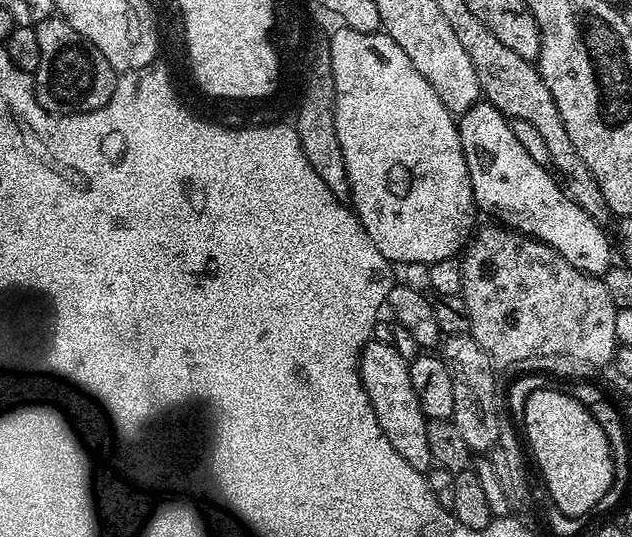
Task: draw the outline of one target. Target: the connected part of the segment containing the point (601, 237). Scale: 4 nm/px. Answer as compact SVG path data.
M477 102L464 115L459 117L460 141L466 158L466 166L470 170L472 183L472 198L477 209L480 208L493 221L499 222L503 227L519 232L521 236L530 236L533 240L541 240L546 246L558 250L570 266L588 272L591 276L603 277L604 271L614 263L614 244L608 241L605 225L599 224L580 204L575 204L572 197L562 187L561 181L545 165L534 162L522 142L518 142L509 117L499 112L493 104Z

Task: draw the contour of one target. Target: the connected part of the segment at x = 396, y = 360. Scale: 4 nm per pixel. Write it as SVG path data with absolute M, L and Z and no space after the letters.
M371 341L359 353L358 363L360 381L390 446L394 446L394 450L398 450L398 454L402 454L410 466L427 473L434 464L430 454L430 441L426 438L429 419L422 414L422 406L418 406L418 394L414 394L414 386L410 383L409 361L403 360L394 345Z

